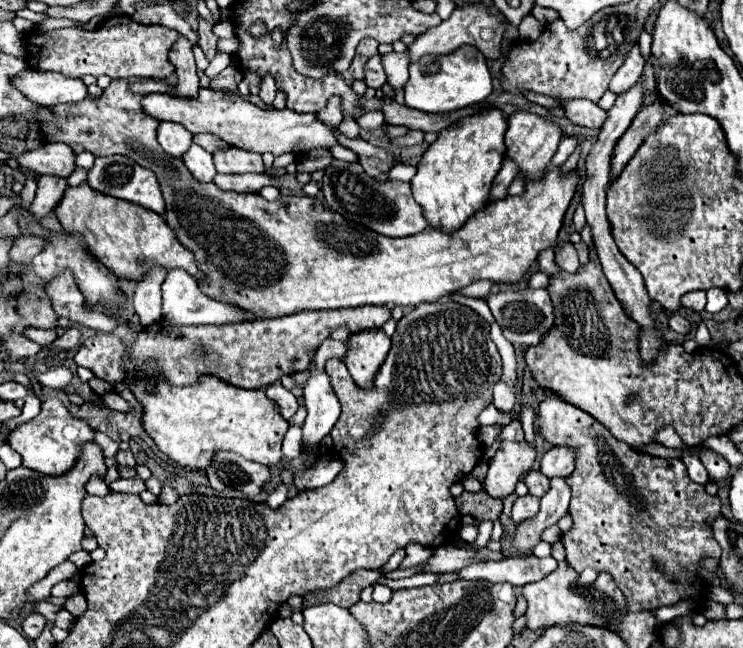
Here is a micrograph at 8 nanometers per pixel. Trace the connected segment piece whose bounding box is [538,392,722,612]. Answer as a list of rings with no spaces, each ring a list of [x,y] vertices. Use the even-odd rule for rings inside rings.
[[[546,392],[544,400],[540,402],[538,434],[552,446],[572,448],[576,458],[576,468],[566,478],[566,484],[572,490],[570,516],[574,522],[572,528],[562,534],[566,562],[576,572],[594,568],[596,572],[610,574],[616,580],[616,586],[624,592],[628,612],[656,610],[660,606],[678,604],[680,600],[700,602],[706,596],[706,586],[698,574],[698,568],[702,560],[718,560],[722,552],[710,526],[720,516],[720,498],[710,496],[704,486],[694,484],[682,460],[656,458],[630,448],[628,444],[616,440],[610,430],[588,412],[552,392]]]

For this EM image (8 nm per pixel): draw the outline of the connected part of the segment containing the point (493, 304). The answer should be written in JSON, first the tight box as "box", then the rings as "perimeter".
{"box":[486,290,556,346],"perimeter":[[[516,290],[516,292],[500,292],[500,294],[488,294],[486,302],[498,322],[498,326],[504,332],[504,338],[512,344],[520,346],[538,346],[542,338],[556,326],[554,316],[554,304],[550,300],[550,294],[546,290]]]}

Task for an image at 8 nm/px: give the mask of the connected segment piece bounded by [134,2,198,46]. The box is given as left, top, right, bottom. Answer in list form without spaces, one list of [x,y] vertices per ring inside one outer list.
[[[166,2],[166,4],[162,4],[162,6],[148,6],[148,8],[140,8],[140,10],[134,12],[134,16],[138,16],[144,24],[154,22],[154,24],[170,26],[170,28],[178,30],[182,36],[188,36],[188,40],[190,40],[194,46],[198,46],[198,34],[192,30],[192,26],[190,26],[184,18],[180,18],[180,16],[172,10],[170,2]]]

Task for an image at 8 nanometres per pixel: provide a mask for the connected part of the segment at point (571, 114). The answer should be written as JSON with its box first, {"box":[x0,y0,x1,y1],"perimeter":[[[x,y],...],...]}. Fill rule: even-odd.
{"box":[562,100,606,128],"perimeter":[[[564,100],[562,102],[566,116],[586,128],[602,128],[606,120],[606,110],[602,110],[598,104],[590,100]]]}

